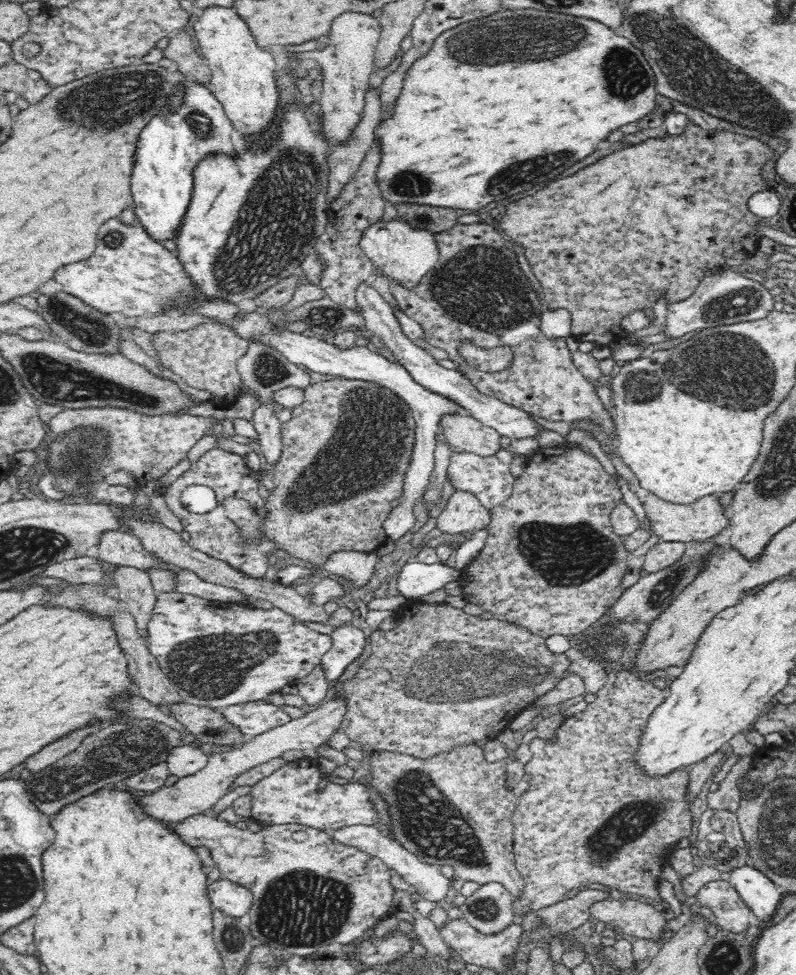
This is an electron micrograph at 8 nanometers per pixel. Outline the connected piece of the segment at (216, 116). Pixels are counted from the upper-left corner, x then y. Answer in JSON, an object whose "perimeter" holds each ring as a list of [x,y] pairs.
{"perimeter":[[[192,81],[187,88],[184,106],[180,106],[176,114],[156,116],[152,124],[144,128],[140,138],[138,166],[132,176],[132,194],[134,214],[152,240],[162,244],[176,241],[180,236],[192,202],[196,166],[211,156],[224,154],[236,157],[239,153],[231,140],[235,132],[232,121],[213,92]]]}

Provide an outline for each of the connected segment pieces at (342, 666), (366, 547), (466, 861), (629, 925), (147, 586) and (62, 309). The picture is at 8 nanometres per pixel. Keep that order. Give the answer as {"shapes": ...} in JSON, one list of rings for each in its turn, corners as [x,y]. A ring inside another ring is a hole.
{"shapes":[[[[350,623],[339,625],[331,634],[332,648],[324,654],[320,666],[329,683],[338,680],[366,648],[364,633]]],[[[342,377],[333,380],[318,381],[310,384],[303,390],[304,400],[292,409],[292,417],[281,428],[282,446],[278,462],[274,467],[274,490],[268,494],[264,504],[264,514],[259,515],[259,510],[248,500],[239,498],[227,498],[222,503],[222,509],[228,518],[236,526],[238,535],[244,543],[270,541],[275,546],[274,550],[286,552],[290,558],[304,560],[308,564],[323,566],[336,553],[354,552],[373,553],[388,542],[389,537],[385,530],[384,522],[392,513],[392,502],[398,501],[403,496],[407,473],[412,463],[412,452],[416,446],[416,421],[412,415],[412,409],[394,391],[383,387],[377,382],[362,381],[356,379],[344,379]]],[[[476,743],[453,746],[445,753],[436,753],[428,758],[383,750],[373,752],[370,758],[370,776],[367,779],[382,802],[388,806],[388,836],[415,854],[420,862],[437,867],[452,866],[456,878],[472,880],[480,885],[487,882],[502,883],[516,898],[522,892],[525,880],[517,869],[513,849],[511,818],[519,798],[506,787],[507,766],[501,759],[486,762],[484,749]]],[[[632,898],[602,900],[591,904],[588,911],[597,921],[610,924],[619,933],[638,938],[657,939],[668,923],[654,906]]],[[[116,565],[113,576],[114,594],[134,616],[138,632],[144,636],[157,601],[151,578],[144,569],[124,565]]],[[[60,291],[55,294],[36,295],[36,302],[50,330],[57,334],[62,342],[78,352],[86,354],[121,354],[120,328],[110,314],[97,313],[78,298]]]]}

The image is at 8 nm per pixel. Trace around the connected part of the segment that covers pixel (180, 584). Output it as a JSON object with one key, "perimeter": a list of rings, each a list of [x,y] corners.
{"perimeter":[[[167,564],[164,569],[173,574],[173,590],[176,592],[228,604],[239,604],[249,599],[240,590],[202,580],[196,572],[188,568]]]}

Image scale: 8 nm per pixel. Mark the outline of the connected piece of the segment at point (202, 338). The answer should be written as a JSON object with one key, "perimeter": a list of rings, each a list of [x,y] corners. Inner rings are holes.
{"perimeter":[[[201,323],[194,328],[186,331],[162,331],[150,333],[150,342],[162,362],[162,366],[170,372],[174,372],[176,376],[184,379],[184,382],[192,388],[198,390],[208,390],[212,394],[211,402],[222,408],[230,408],[232,404],[236,404],[238,396],[243,395],[242,386],[244,379],[240,375],[240,371],[236,364],[240,358],[248,352],[249,343],[241,338],[238,338],[230,329],[216,323]]]}

